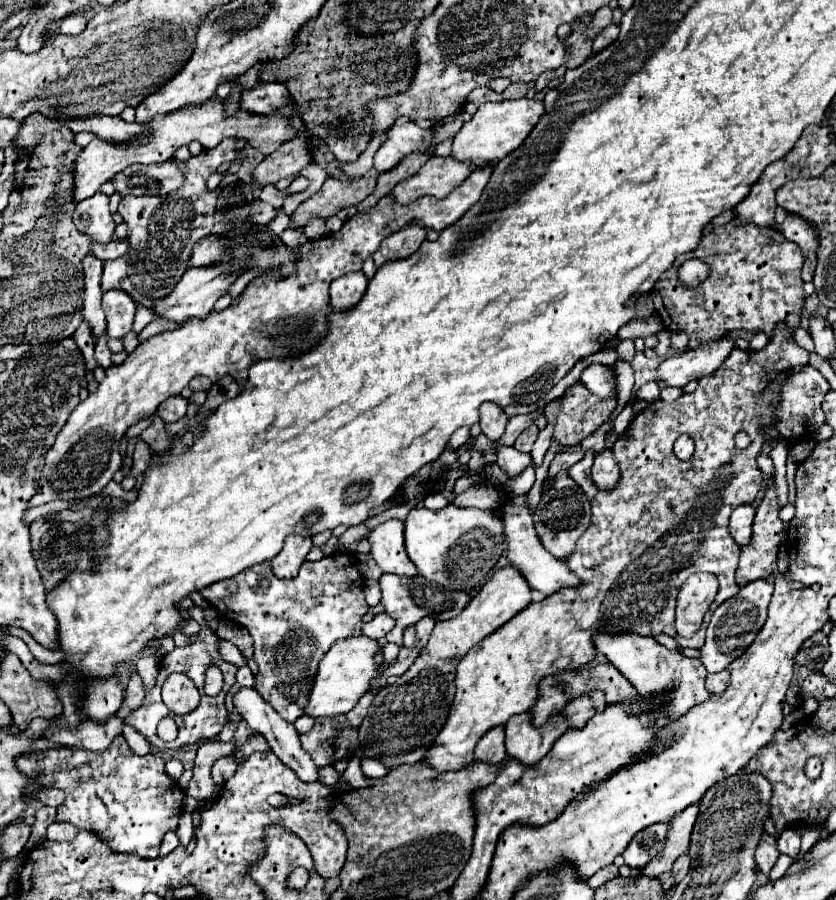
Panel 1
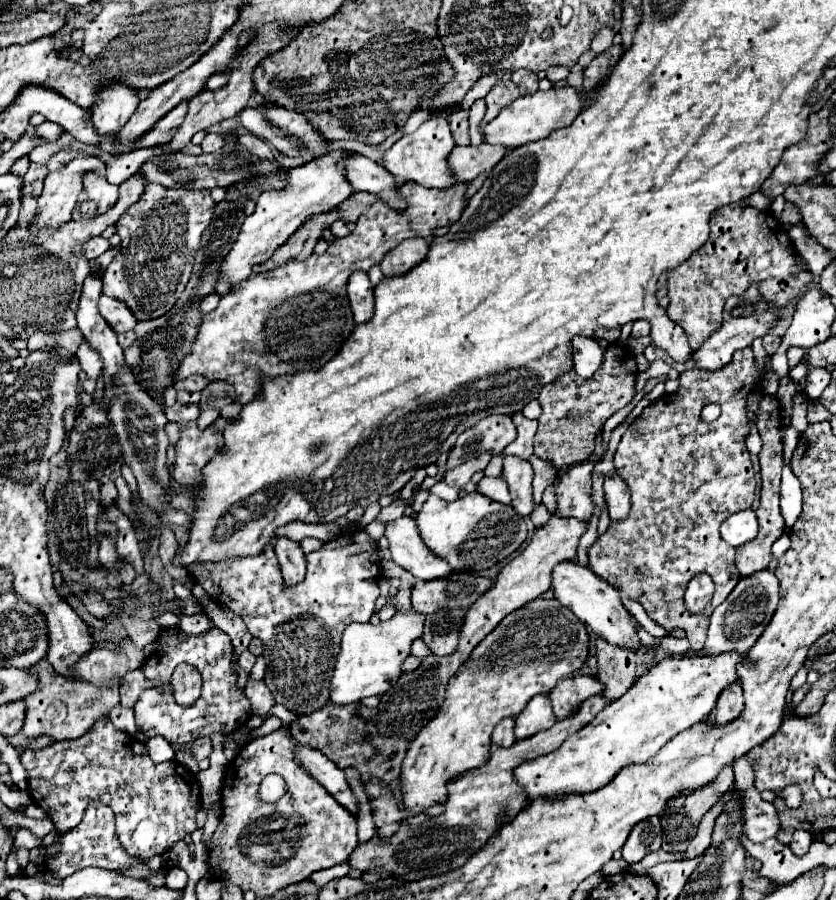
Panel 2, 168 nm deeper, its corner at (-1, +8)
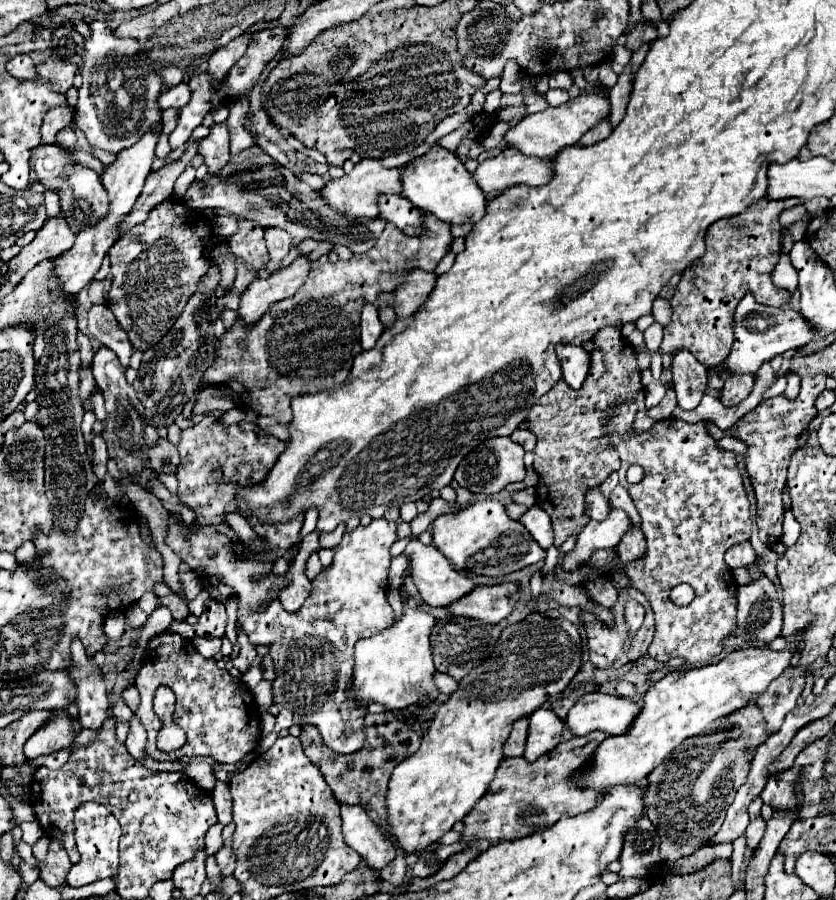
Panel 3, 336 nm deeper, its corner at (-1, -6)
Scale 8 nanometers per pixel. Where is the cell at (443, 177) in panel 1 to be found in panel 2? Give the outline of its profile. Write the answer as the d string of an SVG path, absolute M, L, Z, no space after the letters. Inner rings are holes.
M482 142L480 146L454 146L446 162L456 184L472 182L480 172L492 170L492 166L502 160L504 152L504 146L492 146L486 142Z

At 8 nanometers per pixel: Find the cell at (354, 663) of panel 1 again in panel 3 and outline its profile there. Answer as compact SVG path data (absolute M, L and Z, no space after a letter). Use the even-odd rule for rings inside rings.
M420 598L404 600L402 616L398 622L386 630L360 640L356 644L356 666L354 666L354 684L350 692L358 702L378 702L388 710L404 710L412 704L418 704L420 698L430 696L432 700L440 694L434 684L434 662L430 650L430 632L436 626L436 618L422 610Z

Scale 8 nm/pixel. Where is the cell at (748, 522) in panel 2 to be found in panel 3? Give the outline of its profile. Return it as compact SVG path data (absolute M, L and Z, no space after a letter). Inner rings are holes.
M750 542L746 544L736 544L734 548L730 548L730 552L726 552L726 564L730 570L736 570L736 568L746 568L750 564L756 562L756 552L752 548Z

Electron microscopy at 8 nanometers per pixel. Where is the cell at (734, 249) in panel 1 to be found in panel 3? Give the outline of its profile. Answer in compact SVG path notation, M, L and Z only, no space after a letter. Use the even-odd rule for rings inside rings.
M762 198L750 204L740 216L722 218L710 224L706 232L706 252L682 272L676 286L676 294L670 300L672 318L664 326L662 352L688 350L704 366L716 366L724 362L734 342L734 310L738 302L750 292L758 304L784 306L790 300L790 292L774 288L770 272L780 256L780 222L778 216L784 210L784 202Z

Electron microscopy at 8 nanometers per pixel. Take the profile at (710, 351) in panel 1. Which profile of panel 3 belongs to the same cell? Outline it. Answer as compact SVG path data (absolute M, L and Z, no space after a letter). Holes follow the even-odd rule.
M744 296L734 314L734 346L730 356L726 358L726 370L732 374L754 374L762 362L772 360L778 354L788 350L798 350L812 342L814 326L796 310L792 308L770 308L758 304L752 296Z

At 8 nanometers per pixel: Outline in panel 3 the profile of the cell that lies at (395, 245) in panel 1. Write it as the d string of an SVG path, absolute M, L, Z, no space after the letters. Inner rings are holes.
M414 270L410 276L406 276L406 282L398 292L394 292L394 310L398 318L412 316L424 300L430 296L430 290L434 290L436 276L434 272L422 272Z

